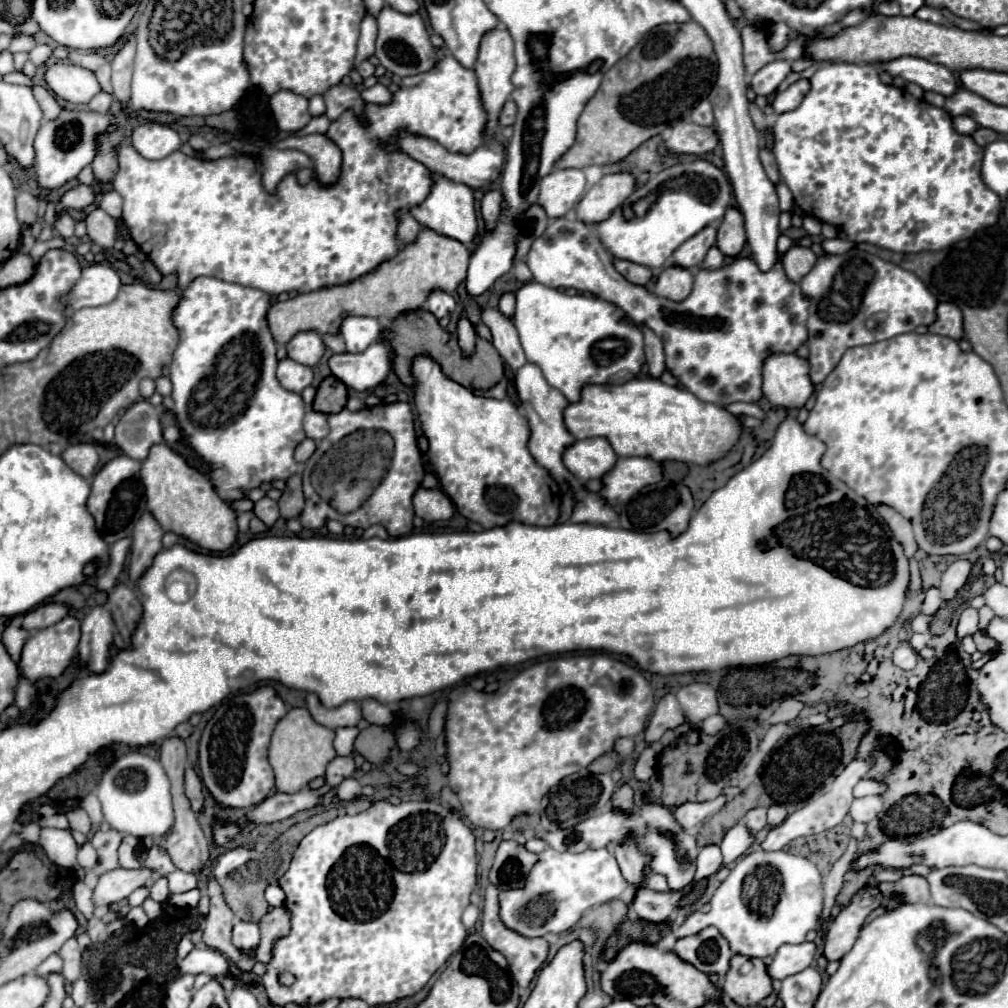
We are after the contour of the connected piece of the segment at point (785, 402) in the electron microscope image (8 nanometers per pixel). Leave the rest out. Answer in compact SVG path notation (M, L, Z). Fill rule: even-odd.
M797 354L769 356L763 364L763 394L773 406L799 410L813 394L809 362Z

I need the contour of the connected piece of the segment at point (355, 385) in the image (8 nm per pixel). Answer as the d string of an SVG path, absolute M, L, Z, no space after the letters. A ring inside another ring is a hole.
M373 342L361 354L335 354L329 360L331 372L357 392L373 390L391 372L391 354L383 342Z

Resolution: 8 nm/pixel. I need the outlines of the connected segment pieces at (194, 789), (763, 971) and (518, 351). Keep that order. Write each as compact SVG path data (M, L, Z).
M187 768L185 772L185 794L191 802L193 812L201 812L203 808L203 782L199 778L199 774L195 772L195 768Z
M735 954L731 958L731 968L725 976L723 992L739 1006L759 1004L773 992L771 978L767 974L767 964L759 958Z
M485 308L481 314L481 320L491 328L493 334L493 346L505 360L505 364L511 366L511 370L519 370L527 358L523 354L519 334L509 318L505 318L499 310L495 308Z

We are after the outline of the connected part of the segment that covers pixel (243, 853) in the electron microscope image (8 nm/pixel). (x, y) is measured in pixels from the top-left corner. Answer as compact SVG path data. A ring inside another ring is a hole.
M249 848L229 850L227 854L223 854L223 856L215 862L211 874L213 874L215 878L223 878L223 876L227 876L231 870L243 866L243 864L249 860L249 856L251 856L251 850L249 850Z

